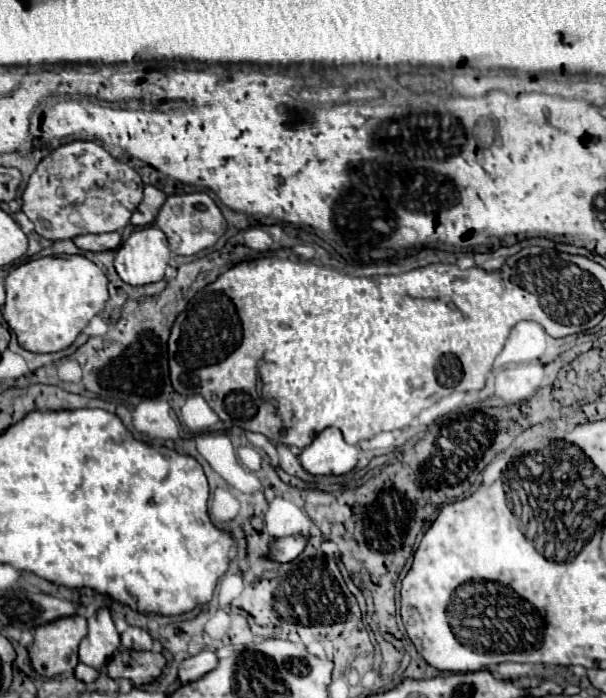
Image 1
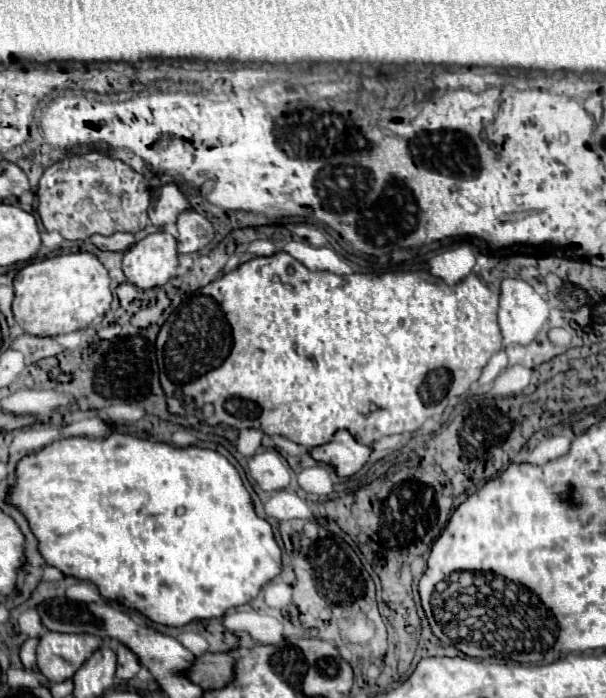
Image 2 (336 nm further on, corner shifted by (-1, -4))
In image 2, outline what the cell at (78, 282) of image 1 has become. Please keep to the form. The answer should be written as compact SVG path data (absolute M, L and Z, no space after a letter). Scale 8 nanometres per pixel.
M90 252L52 256L40 262L30 262L16 274L14 290L14 318L28 334L34 336L58 336L82 330L94 318L104 316L112 302L108 270Z

